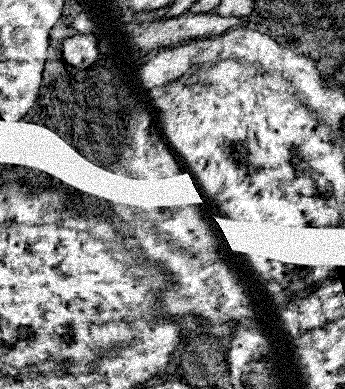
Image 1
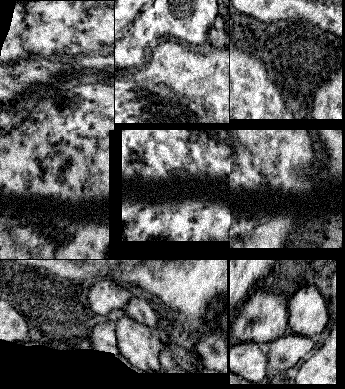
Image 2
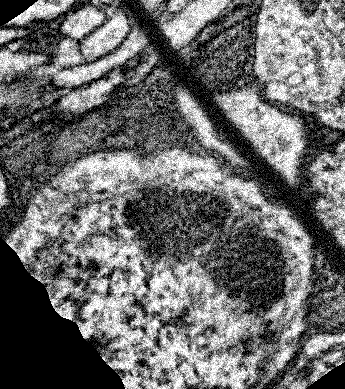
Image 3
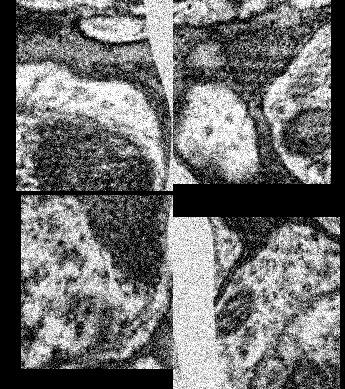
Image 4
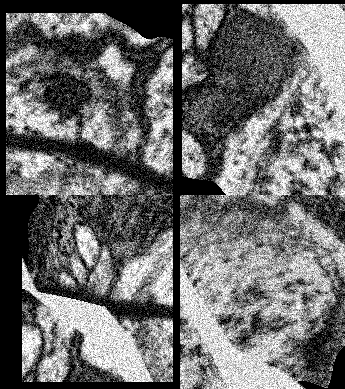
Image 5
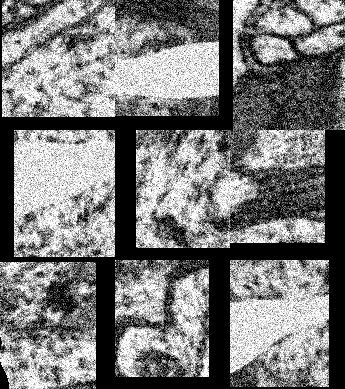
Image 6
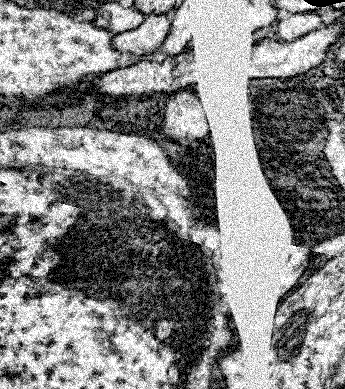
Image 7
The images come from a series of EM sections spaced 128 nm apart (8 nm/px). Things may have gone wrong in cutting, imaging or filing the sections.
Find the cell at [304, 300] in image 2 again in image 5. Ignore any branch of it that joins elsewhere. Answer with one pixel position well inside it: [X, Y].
[192, 71]

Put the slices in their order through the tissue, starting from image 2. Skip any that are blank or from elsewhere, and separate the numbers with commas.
2, 6, 1, 5, 3, 4, 7

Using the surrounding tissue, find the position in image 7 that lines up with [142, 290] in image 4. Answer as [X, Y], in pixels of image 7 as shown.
[176, 368]

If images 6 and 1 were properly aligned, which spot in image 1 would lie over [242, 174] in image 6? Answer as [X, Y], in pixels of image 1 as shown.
[141, 326]

